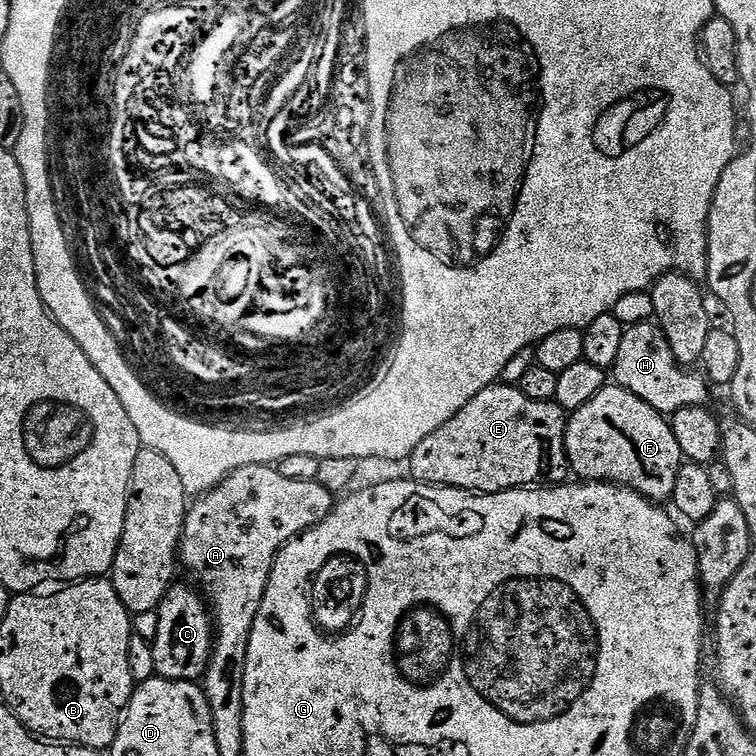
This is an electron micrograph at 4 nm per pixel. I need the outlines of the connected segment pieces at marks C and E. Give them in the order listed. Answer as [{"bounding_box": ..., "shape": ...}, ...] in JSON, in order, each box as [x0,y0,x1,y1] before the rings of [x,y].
[{"bounding_box":[152,587,214,682],"shape":[[[195,587],[192,588],[169,588],[158,609],[158,638],[152,643],[157,677],[196,682],[208,668],[214,643],[214,620],[205,597]]]},{"bounding_box":[406,382,570,494],"shape":[[[497,382],[486,390],[482,390],[482,394],[478,394],[474,398],[470,398],[470,402],[466,402],[466,406],[462,406],[462,410],[458,410],[458,414],[454,414],[454,418],[450,418],[450,422],[446,422],[442,426],[438,426],[438,430],[434,430],[434,434],[430,434],[430,438],[422,438],[422,442],[418,442],[416,449],[410,453],[406,467],[409,468],[411,479],[416,480],[420,484],[434,484],[438,488],[461,488],[467,492],[483,494],[485,492],[505,492],[511,488],[530,488],[533,486],[555,486],[565,483],[569,479],[570,469],[568,466],[568,455],[566,454],[566,446],[564,439],[566,438],[566,426],[568,425],[569,413],[564,411],[561,404],[555,400],[550,402],[534,402],[534,398],[526,398],[526,394],[522,394],[522,390],[518,386],[512,388],[505,382]]]}]

